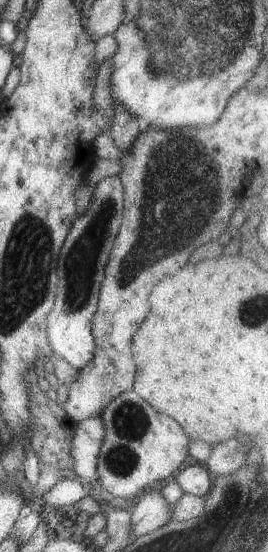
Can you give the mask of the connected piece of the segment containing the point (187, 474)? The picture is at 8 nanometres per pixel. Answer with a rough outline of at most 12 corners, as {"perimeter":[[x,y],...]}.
{"perimeter":[[187,462],[172,477],[183,492],[206,497],[214,479],[205,465]]}

